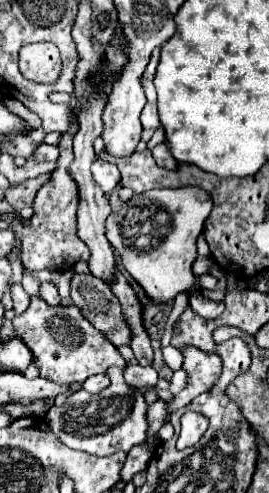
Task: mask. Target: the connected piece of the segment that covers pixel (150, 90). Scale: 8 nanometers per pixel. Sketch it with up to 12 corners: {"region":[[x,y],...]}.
{"region":[[160,48],[152,52],[144,72],[144,92],[148,102],[156,102],[154,72],[156,72]]}

